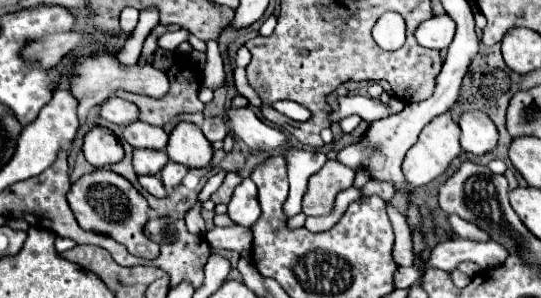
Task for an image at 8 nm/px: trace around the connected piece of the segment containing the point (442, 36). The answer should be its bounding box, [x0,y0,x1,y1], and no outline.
[416,16,456,50]

